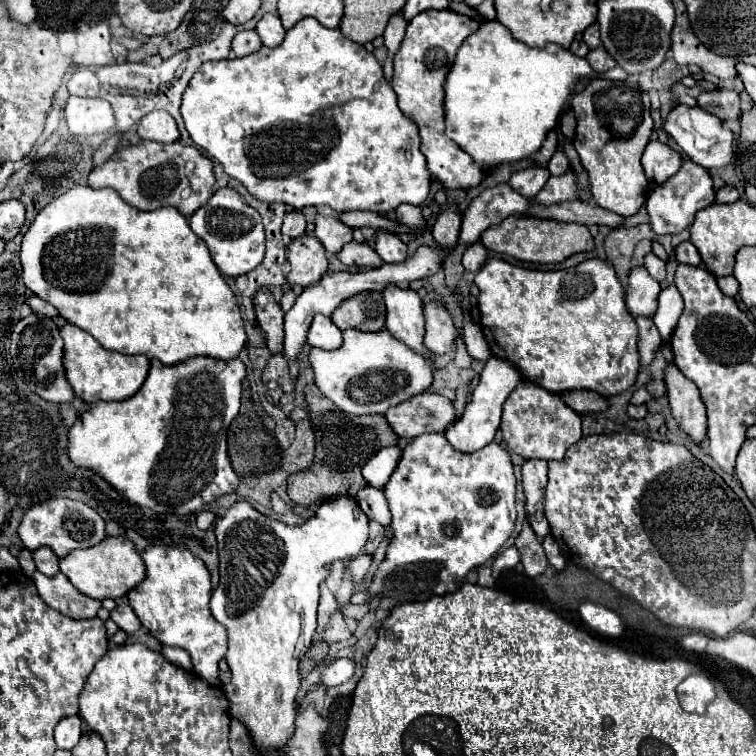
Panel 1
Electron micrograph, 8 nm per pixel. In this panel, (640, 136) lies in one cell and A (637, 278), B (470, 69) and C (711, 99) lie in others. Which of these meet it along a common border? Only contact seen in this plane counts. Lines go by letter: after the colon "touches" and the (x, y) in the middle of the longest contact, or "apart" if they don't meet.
A: apart
B: touches (609, 79)
C: apart

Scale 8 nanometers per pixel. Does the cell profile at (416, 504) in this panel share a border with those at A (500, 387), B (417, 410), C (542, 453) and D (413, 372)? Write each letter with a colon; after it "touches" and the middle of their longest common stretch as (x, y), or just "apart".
A: touches (463, 451)
B: touches (427, 433)
C: touches (506, 448)
D: apart

